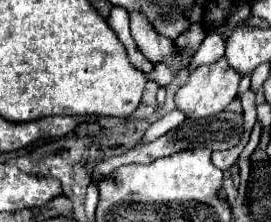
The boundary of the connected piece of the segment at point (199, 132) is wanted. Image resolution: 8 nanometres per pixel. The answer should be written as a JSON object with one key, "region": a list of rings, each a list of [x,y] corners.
{"region":[[[219,112],[217,116],[209,116],[209,118],[201,118],[201,120],[191,120],[187,118],[181,126],[169,130],[167,134],[163,134],[161,138],[157,138],[155,142],[147,142],[147,144],[139,144],[131,150],[127,150],[125,154],[121,156],[115,156],[115,158],[109,158],[109,160],[103,160],[95,166],[93,170],[93,182],[99,184],[101,180],[105,180],[107,176],[111,176],[117,168],[125,166],[125,164],[151,164],[155,162],[157,158],[165,158],[165,156],[171,156],[175,152],[181,152],[181,150],[187,150],[189,146],[191,148],[209,148],[209,150],[227,150],[227,148],[233,148],[239,144],[241,140],[241,134],[243,134],[243,116],[241,114],[235,114],[235,112]]]}

